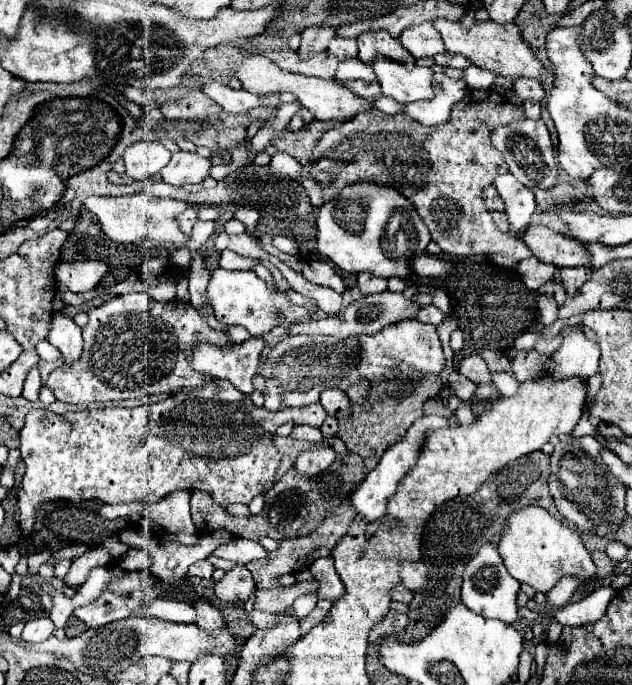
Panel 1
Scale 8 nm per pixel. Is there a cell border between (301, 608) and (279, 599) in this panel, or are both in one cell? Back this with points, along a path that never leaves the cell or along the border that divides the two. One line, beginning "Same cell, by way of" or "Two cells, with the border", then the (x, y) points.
Two cells, with the border (289, 611), (291, 607), (294, 605), (294, 602), (300, 596), (317, 593)

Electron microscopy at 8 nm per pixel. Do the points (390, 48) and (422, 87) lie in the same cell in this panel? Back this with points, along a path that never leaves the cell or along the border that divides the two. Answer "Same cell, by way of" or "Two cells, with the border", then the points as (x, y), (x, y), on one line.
Two cells, with the border (371, 65), (371, 63), (375, 61), (377, 57), (388, 58), (388, 60), (399, 62), (399, 65), (404, 65), (407, 67), (413, 67), (414, 64)

